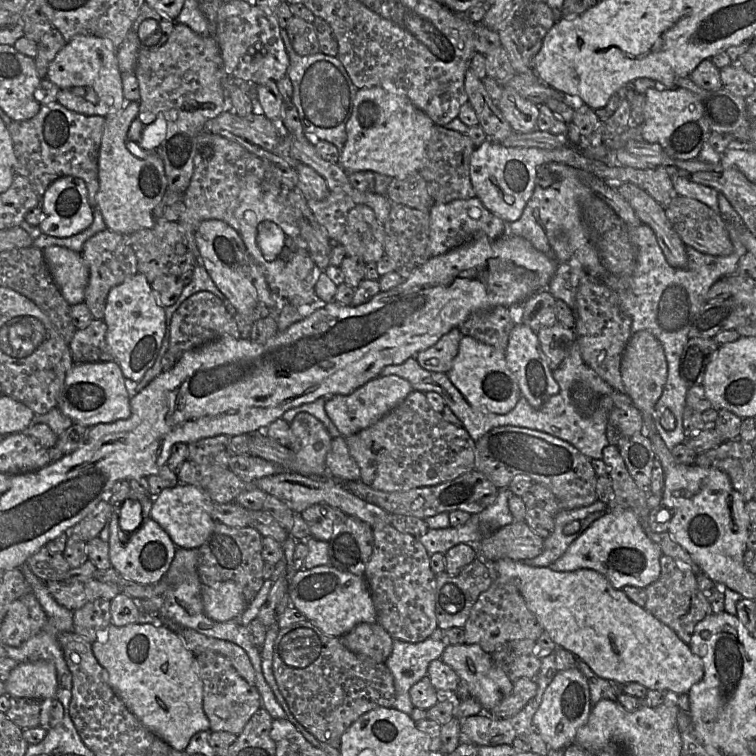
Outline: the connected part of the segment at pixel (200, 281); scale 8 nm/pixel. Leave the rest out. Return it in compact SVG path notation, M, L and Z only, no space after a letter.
M197 264L194 268L193 278L191 282L184 287L177 301L173 305L165 308L165 336L158 356L163 356L168 351L170 323L174 312L188 297L200 291L211 292L222 301L225 299L224 294L213 282L205 267L203 267L201 264Z

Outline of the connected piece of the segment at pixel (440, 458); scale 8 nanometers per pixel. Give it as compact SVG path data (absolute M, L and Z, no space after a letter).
M413 390L374 424L346 437L349 453L360 469L360 481L384 492L408 491L453 480L475 468L476 442L461 425L446 421L429 405L425 393Z

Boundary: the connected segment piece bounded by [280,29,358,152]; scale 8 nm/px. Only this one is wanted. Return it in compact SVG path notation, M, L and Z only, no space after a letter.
M284 29L280 30L285 50L289 56L287 76L290 78L293 89L291 101L297 108L305 137L313 134L318 139L334 144L339 152L342 151L346 139L346 123L353 108L353 102L358 88L351 81L345 67L337 57L323 53L309 56L298 55Z

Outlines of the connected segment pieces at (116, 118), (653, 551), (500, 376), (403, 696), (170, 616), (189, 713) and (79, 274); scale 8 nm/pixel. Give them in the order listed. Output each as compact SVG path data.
M127 101L122 109L110 112L105 117L98 159L97 208L100 209L106 228L126 235L154 226L153 209L167 190L167 178L160 155L156 151L146 152L148 148L144 146L139 146L144 151L138 151L138 155L133 155L127 149L127 134L139 112L139 102Z
M608 509L580 537L573 541L566 552L549 567L558 572L592 569L604 575L615 589L623 589L625 586L646 588L660 577L661 556L659 545L650 540L638 517L631 510Z
M462 335L458 353L447 375L466 401L478 410L506 414L521 397L518 382L507 367L504 352L469 336Z
M439 627L422 642L393 640L392 652L385 662L394 679L396 699L393 708L411 714L414 709L410 698L411 687L427 675L431 661L441 659L446 646Z
M177 548L175 557L166 573L168 590L163 594L164 604L158 613L158 617L160 617L161 620L172 620L177 622L188 628L194 629L200 634L226 640L240 646L247 653L255 670L255 686L261 695L261 707L263 707L273 719L286 719L287 717L284 710L265 680L261 665L260 648L251 642L246 626L242 625L238 619L217 622L210 619L205 614L201 596L203 584L200 581L197 571L198 551L199 548Z
M135 623L117 627L110 624L91 646L116 695L146 729L172 748L184 751L194 734L209 730L210 722L203 710L203 683L196 655L184 647L177 634L160 625Z
M54 245L43 249L43 255L65 300L71 306L83 303L89 272L80 253Z

